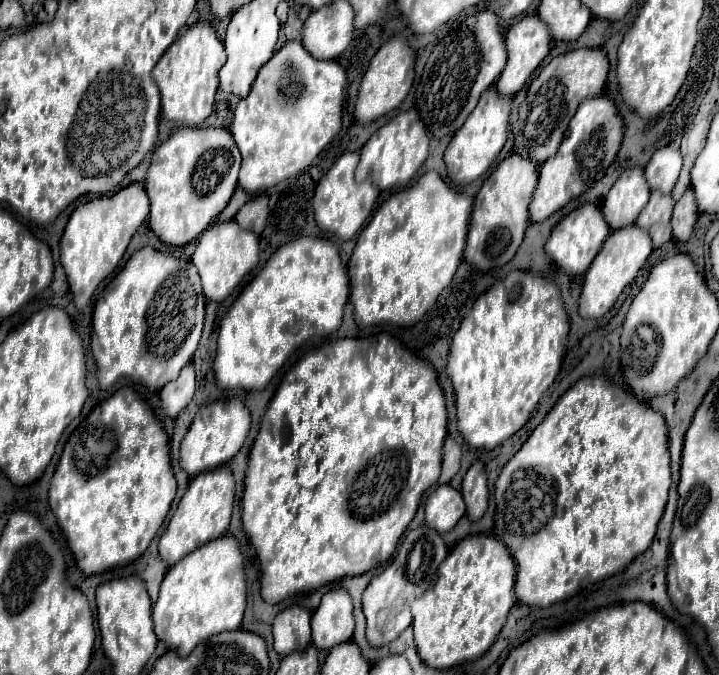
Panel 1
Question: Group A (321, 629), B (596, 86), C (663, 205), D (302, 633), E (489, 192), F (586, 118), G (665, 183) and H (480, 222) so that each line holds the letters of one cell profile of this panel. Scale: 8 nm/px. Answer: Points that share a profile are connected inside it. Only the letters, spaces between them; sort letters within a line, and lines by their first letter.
A
B
C
D
E H
F
G

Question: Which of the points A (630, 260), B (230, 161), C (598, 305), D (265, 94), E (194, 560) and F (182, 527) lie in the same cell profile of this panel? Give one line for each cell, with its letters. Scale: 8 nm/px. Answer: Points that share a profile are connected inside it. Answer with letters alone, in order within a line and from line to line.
A C
B
D
E
F

